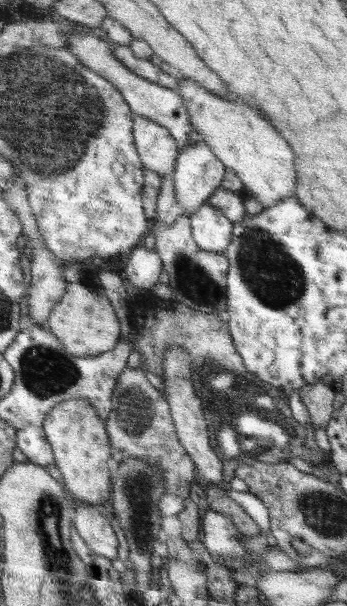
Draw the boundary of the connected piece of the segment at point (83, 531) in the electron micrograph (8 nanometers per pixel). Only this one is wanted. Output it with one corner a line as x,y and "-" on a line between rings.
87,503
78,504
74,513
73,523
76,524
77,533
85,540
85,543
97,555
115,559
119,543
109,521
95,509
95,506

